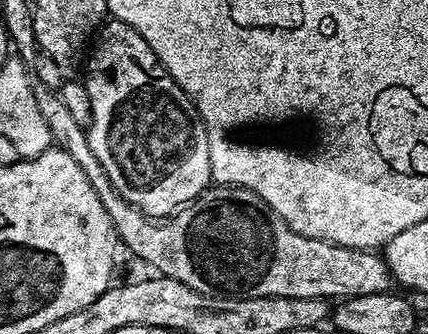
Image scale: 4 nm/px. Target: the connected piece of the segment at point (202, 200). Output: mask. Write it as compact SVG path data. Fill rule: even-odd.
M29 73L30 86L34 88L34 98L42 118L50 128L55 145L74 158L74 162L86 172L86 180L98 192L102 204L112 221L115 237L128 245L132 254L137 254L144 262L153 266L153 271L163 277L173 278L186 288L194 288L199 294L215 294L229 298L322 298L325 300L343 300L370 296L371 294L387 294L393 289L394 279L390 268L383 257L372 250L355 250L349 246L336 246L333 242L318 240L310 236L302 236L294 232L262 199L243 186L213 185L204 191L199 198L188 203L182 210L177 210L171 217L157 220L137 210L112 187L112 176L98 164L98 156L90 150L85 127L78 124L71 115L63 97L39 80L38 76Z

